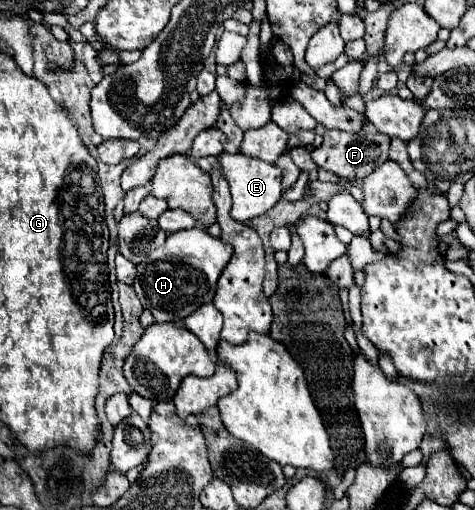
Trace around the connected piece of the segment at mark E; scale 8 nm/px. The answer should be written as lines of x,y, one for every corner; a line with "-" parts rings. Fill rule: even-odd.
222,153
220,157
202,157
198,159
198,167
200,169
212,169
216,165
216,161
222,161
222,171
230,183
230,191
232,191
232,209
230,209
230,217
234,217
236,221
248,221
252,217
258,217
262,213
266,213
268,209
272,209
276,205
276,201
282,195
282,171
276,165
270,165
266,161
258,161
252,157
246,157
242,153
236,155
228,155

